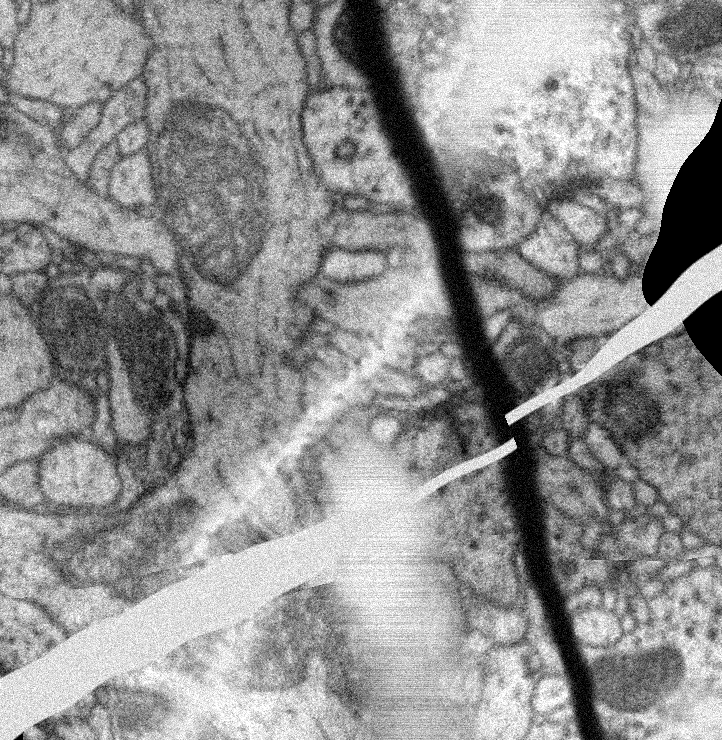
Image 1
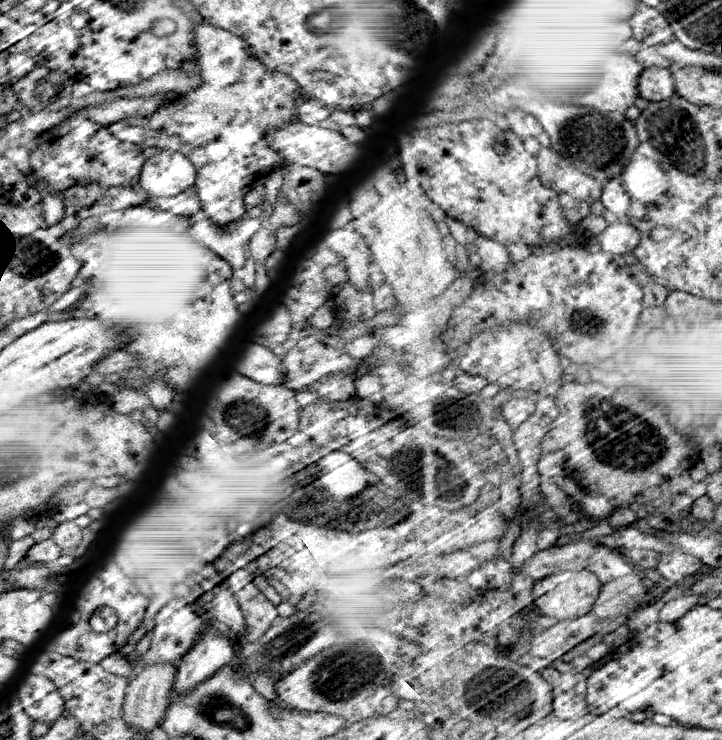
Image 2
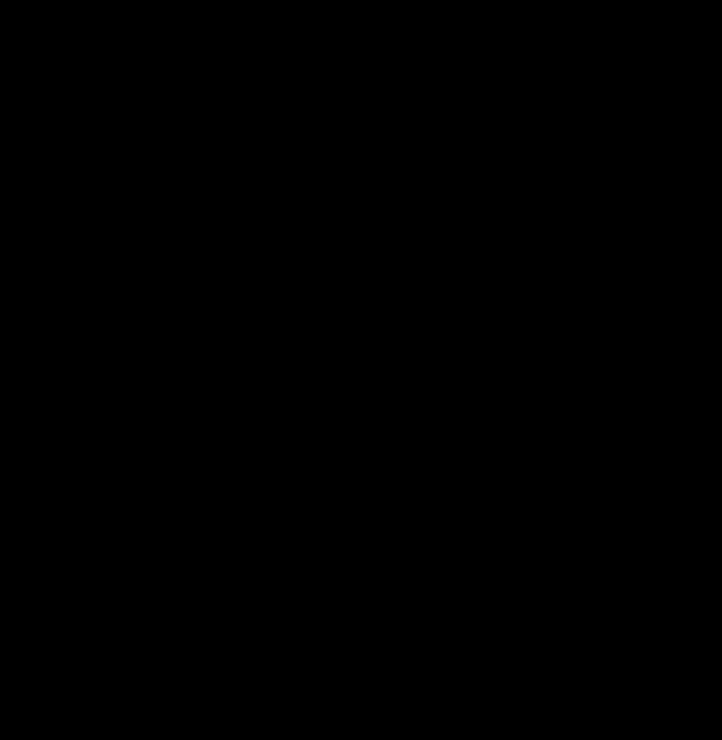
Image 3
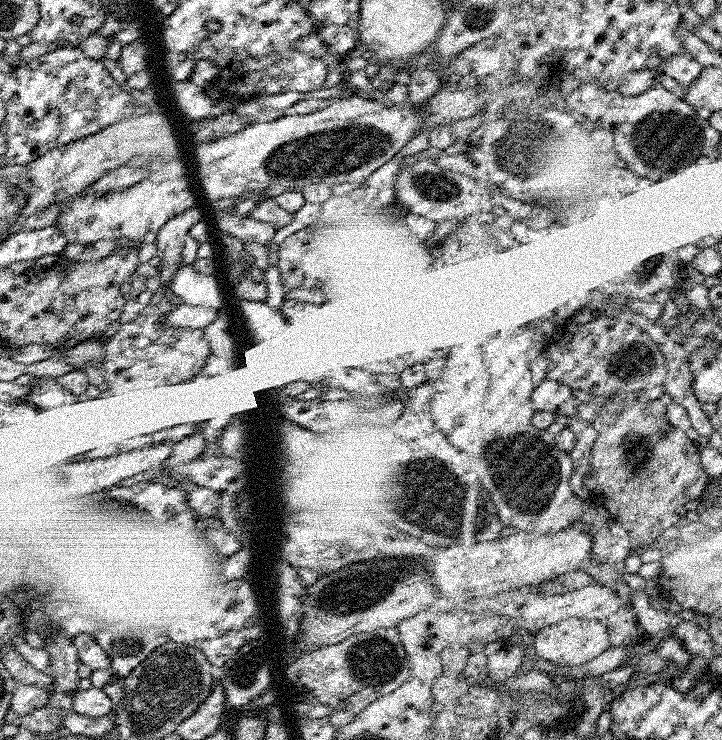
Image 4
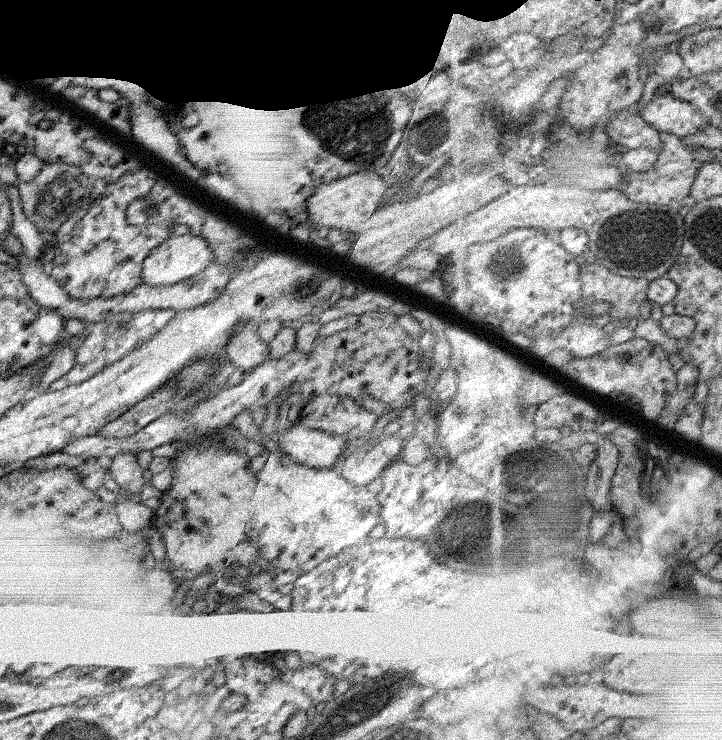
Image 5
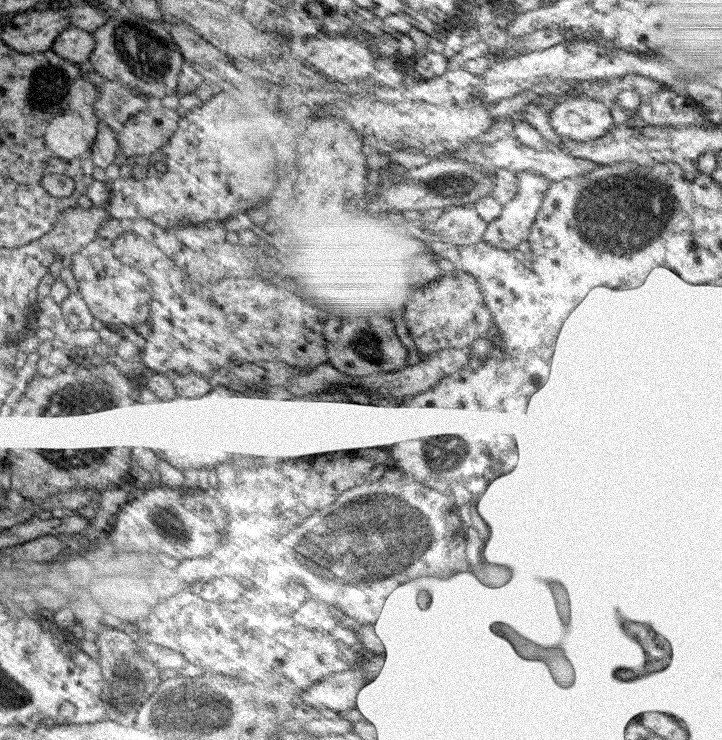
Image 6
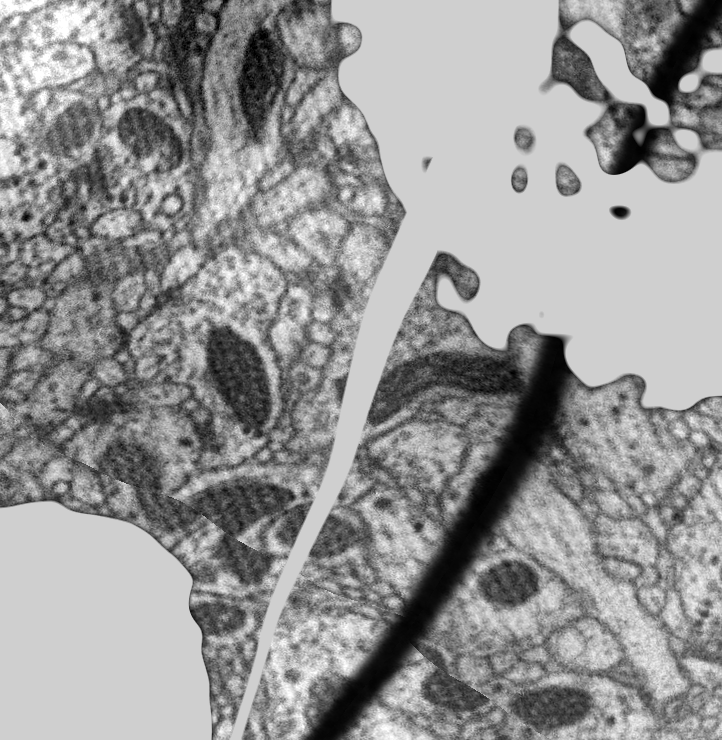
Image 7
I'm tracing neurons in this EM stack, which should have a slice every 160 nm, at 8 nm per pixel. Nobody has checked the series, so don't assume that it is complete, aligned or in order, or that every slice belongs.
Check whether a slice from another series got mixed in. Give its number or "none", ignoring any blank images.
1

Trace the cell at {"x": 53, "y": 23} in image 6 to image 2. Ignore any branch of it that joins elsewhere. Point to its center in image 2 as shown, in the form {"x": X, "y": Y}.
{"x": 703, "y": 86}

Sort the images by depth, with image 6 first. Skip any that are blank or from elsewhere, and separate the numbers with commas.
6, 2, 5, 4, 7

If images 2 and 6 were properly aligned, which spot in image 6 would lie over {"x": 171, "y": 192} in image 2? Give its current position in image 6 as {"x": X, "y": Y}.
{"x": 586, "y": 147}

